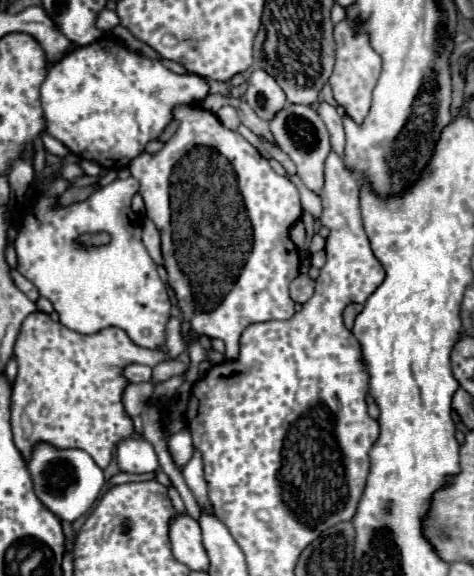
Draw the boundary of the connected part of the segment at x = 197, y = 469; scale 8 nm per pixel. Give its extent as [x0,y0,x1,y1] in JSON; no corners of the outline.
[182,450,212,508]

